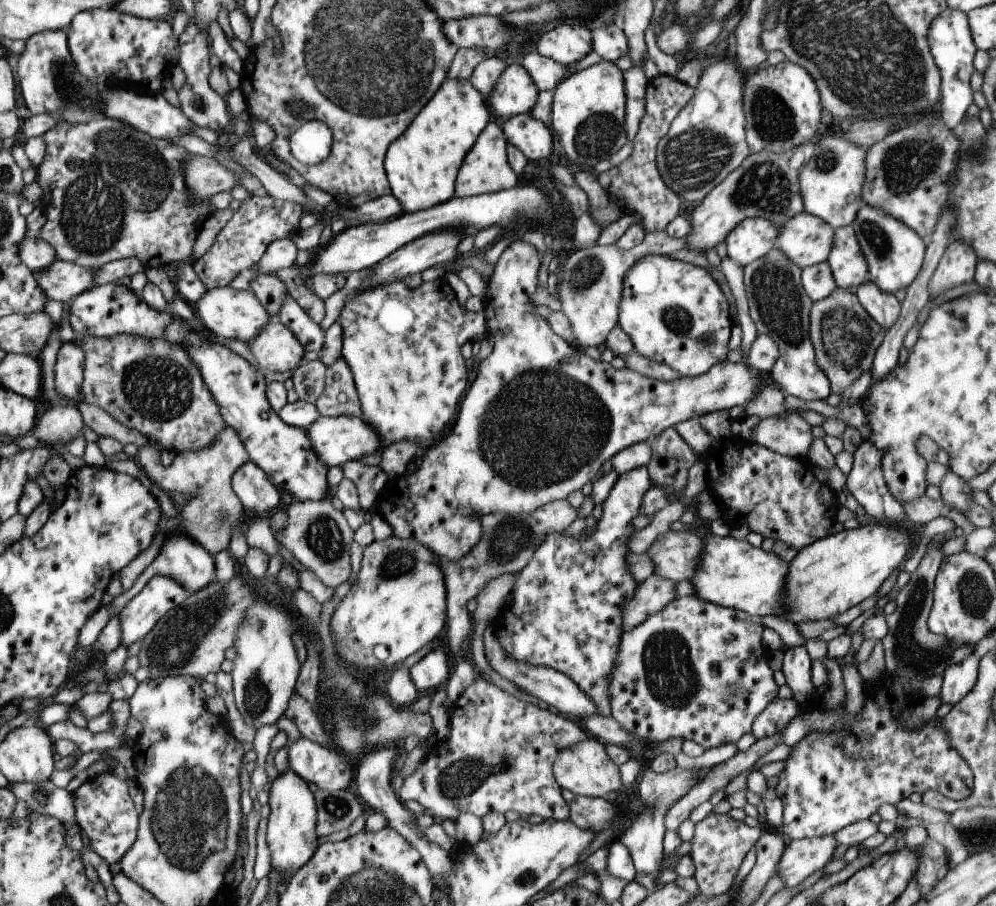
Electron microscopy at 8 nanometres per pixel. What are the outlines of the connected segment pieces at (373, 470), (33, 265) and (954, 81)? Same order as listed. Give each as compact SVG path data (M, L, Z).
M348 461L341 468L344 477L356 484L361 508L370 511L387 486L388 474L380 466L364 464L362 461Z
M28 234L24 240L18 244L18 254L20 260L34 272L46 270L56 259L55 250L42 238Z
M949 7L940 12L934 18L929 31L929 48L941 74L939 80L941 97L938 104L938 110L942 114L940 122L950 129L959 130L960 124L966 118L968 107L973 103L970 77L975 69L973 59L978 50L971 36L967 14Z

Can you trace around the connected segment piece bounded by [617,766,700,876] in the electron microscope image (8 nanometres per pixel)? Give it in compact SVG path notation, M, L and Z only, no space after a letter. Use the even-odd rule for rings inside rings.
M646 766L642 768L638 782L638 794L642 802L646 804L646 810L642 810L636 818L627 824L617 836L617 839L628 847L628 852L632 857L635 866L635 872L644 872L644 874L658 875L662 860L664 860L663 838L665 836L665 818L666 813L671 806L676 804L683 796L686 796L696 784L700 782L700 778L696 776L696 769L683 770L680 767L670 770L670 772L657 773Z

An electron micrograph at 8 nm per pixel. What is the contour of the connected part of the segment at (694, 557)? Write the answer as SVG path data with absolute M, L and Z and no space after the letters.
M667 531L658 534L646 552L653 562L653 573L682 582L692 580L700 566L704 539L689 531Z

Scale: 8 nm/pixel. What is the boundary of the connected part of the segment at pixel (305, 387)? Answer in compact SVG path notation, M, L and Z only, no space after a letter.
M316 359L302 362L294 370L291 378L300 401L315 403L320 398L326 386L326 369L327 367Z

